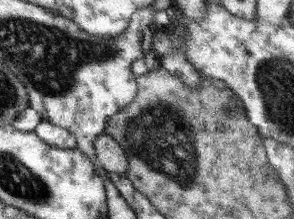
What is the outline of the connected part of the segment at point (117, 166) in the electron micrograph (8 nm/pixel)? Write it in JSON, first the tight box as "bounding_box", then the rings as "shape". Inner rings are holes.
{"bounding_box":[93,133,128,176],"shape":[[[104,133],[93,139],[93,148],[97,154],[97,163],[106,171],[125,176],[128,169],[126,151],[111,135]]]}

